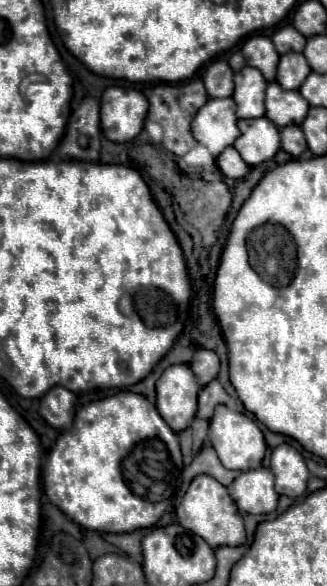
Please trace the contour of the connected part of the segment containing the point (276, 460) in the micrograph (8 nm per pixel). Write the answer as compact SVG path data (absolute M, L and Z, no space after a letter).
M288 443L272 451L270 471L276 477L276 491L286 497L300 497L306 491L308 467L304 457Z

